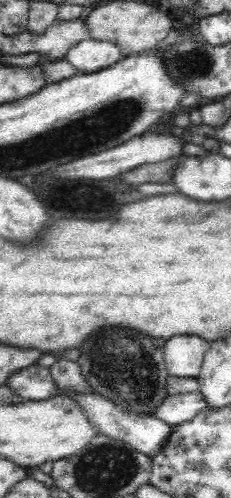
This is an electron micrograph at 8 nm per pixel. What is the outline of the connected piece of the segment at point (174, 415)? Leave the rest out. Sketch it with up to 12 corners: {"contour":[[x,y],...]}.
{"contour":[[199,392],[165,395],[147,411],[174,427],[207,402]]}

